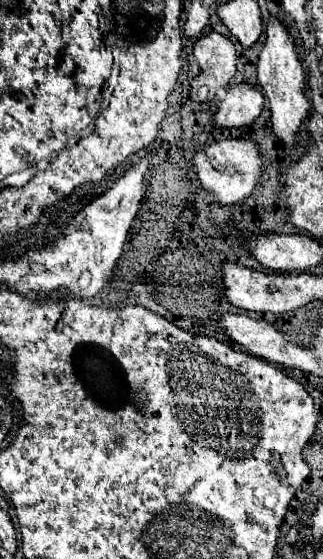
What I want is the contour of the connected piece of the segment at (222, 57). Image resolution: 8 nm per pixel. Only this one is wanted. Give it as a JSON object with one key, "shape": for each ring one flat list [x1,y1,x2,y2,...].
{"shape":[[212,31,196,41,194,59,202,73,192,81,190,97,194,101,198,97,200,101,212,101,216,91,226,87,236,73,236,47,228,37]]}

